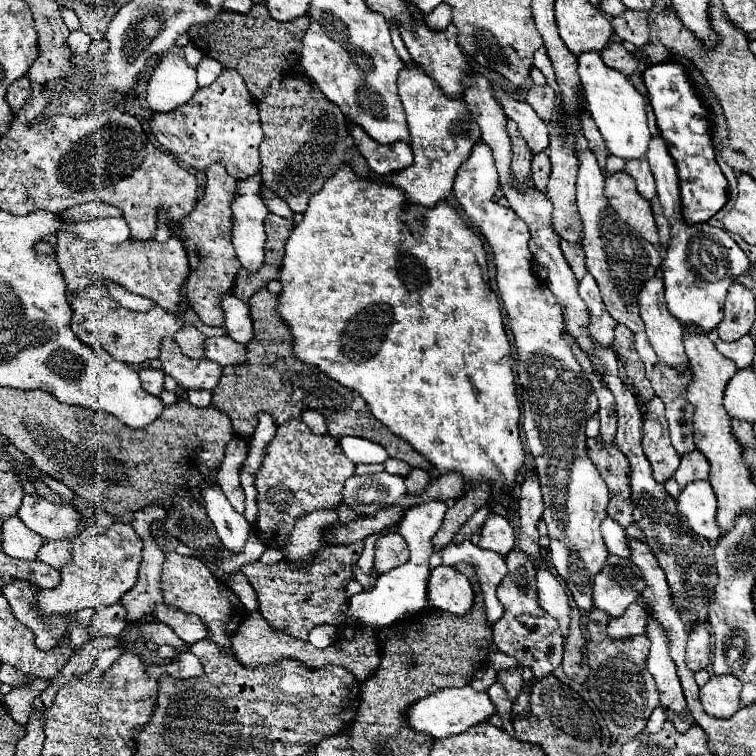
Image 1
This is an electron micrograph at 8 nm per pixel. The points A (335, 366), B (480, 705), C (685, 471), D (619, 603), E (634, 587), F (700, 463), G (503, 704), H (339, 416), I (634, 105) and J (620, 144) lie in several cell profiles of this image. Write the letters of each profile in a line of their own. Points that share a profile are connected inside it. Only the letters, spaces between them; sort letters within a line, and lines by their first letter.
A
B
C F
D E
G
H
I J

